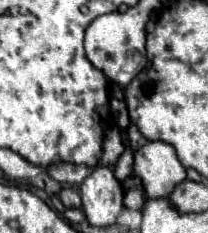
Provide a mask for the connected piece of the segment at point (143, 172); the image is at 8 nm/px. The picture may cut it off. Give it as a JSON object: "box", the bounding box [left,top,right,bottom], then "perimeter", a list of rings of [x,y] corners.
{"box":[134,141,186,197],"perimeter":[[[152,141],[134,155],[134,173],[142,179],[146,197],[168,197],[174,185],[186,179],[186,169],[176,157],[172,145]]]}

